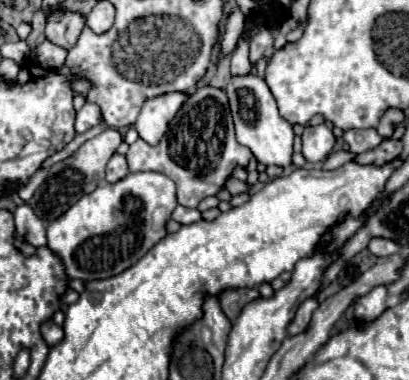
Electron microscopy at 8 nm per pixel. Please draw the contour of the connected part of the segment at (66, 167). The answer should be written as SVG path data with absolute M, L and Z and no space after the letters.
M107 128L99 136L83 142L75 154L71 154L69 158L61 160L55 166L51 166L45 184L41 188L37 188L37 192L33 194L33 198L27 204L33 208L33 212L45 224L49 224L51 220L57 220L59 216L63 216L63 212L67 212L67 208L71 208L71 204L75 204L75 200L79 200L79 196L87 196L87 192L93 192L99 184L105 182L103 180L105 166L107 166L109 158L117 152L121 142L123 142L123 136L115 128Z

